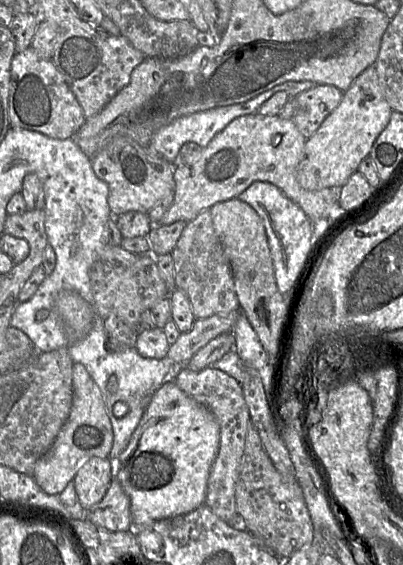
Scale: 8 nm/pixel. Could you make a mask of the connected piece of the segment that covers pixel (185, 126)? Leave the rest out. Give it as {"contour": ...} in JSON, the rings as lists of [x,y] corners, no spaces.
{"contour":[[[311,81],[285,82],[259,94],[258,96],[246,102],[221,106],[207,111],[197,112],[180,117],[156,131],[151,139],[149,148],[151,148],[153,151],[156,151],[175,168],[174,162],[183,144],[187,142],[195,142],[204,148],[210,143],[214,136],[222,131],[229,123],[238,117],[256,113],[260,106],[270,99],[274,94],[278,92],[286,92],[290,97],[295,97],[299,93],[309,90],[315,86],[316,84]]]}

